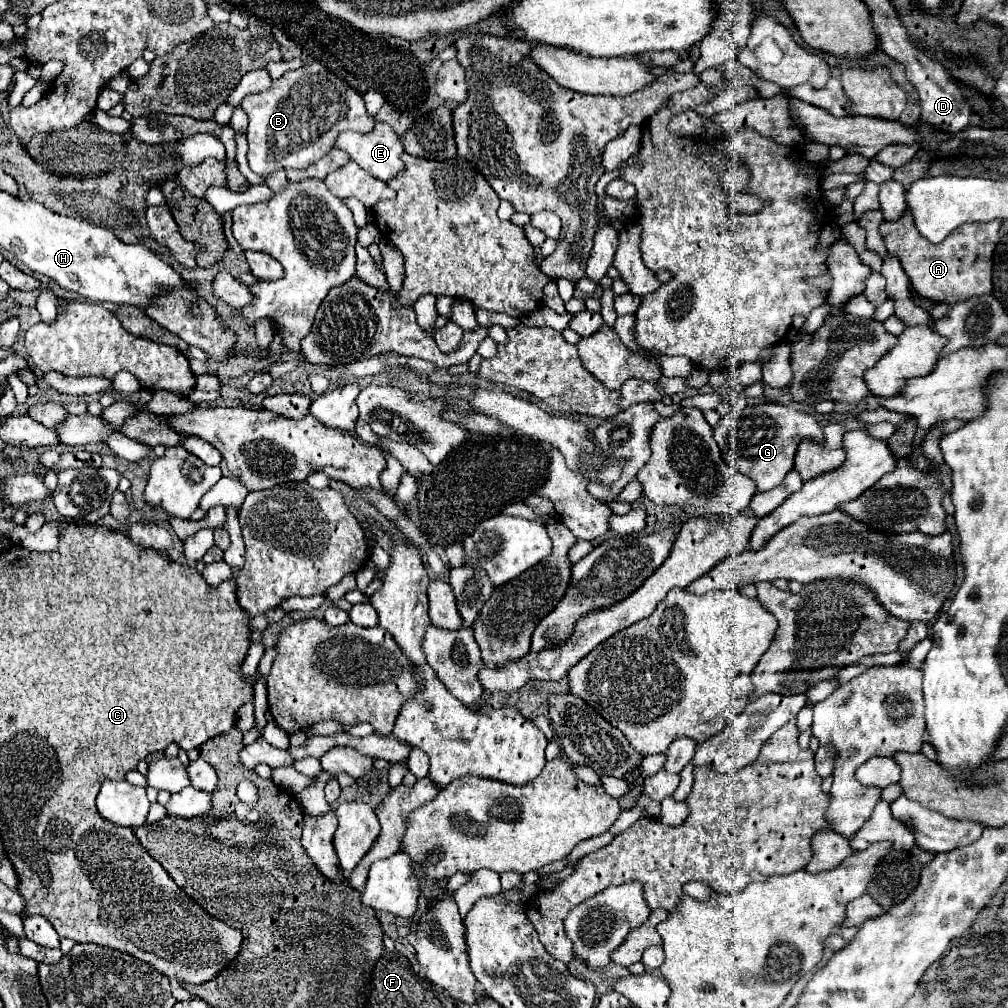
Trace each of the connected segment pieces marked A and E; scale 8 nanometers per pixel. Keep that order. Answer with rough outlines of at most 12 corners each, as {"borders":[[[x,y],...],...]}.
{"borders":[[[909,212],[881,222],[913,290],[935,304],[991,294],[1001,222],[929,244]],[[389,124],[341,132],[335,148],[387,182],[403,170],[401,138]]]}

